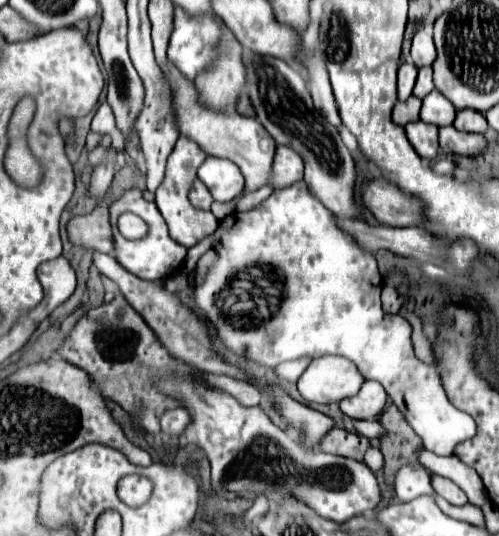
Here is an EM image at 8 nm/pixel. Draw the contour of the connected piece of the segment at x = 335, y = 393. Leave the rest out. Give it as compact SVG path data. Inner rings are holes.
M344 357L312 359L298 379L298 391L308 403L338 403L358 393L364 377L356 365Z

